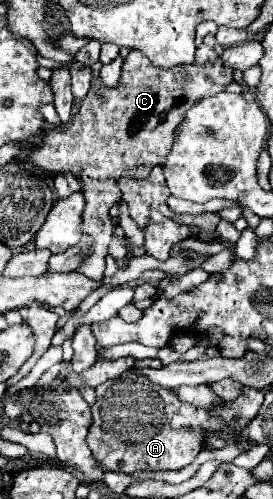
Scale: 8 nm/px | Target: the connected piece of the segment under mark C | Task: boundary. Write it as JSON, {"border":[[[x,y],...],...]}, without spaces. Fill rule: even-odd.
{"border":[[[131,50],[129,56],[123,62],[121,68],[121,80],[115,88],[107,88],[101,80],[101,76],[93,78],[93,86],[89,94],[83,98],[77,114],[69,122],[69,128],[59,126],[51,130],[43,130],[43,138],[39,144],[29,146],[29,160],[39,166],[41,170],[47,172],[69,172],[81,180],[83,184],[83,194],[85,194],[85,210],[83,210],[83,232],[93,236],[93,254],[79,266],[77,272],[101,280],[103,270],[105,270],[105,256],[107,256],[107,246],[113,238],[115,222],[109,216],[109,208],[121,200],[121,190],[117,180],[127,176],[129,170],[137,166],[147,166],[153,168],[157,164],[165,164],[165,156],[169,154],[169,148],[173,146],[173,130],[181,122],[181,116],[185,116],[185,108],[191,108],[197,100],[205,96],[213,96],[225,86],[233,82],[233,68],[225,66],[219,58],[213,62],[205,64],[189,64],[189,66],[173,66],[173,68],[157,68],[149,62],[147,56],[143,56],[137,50]]]}

